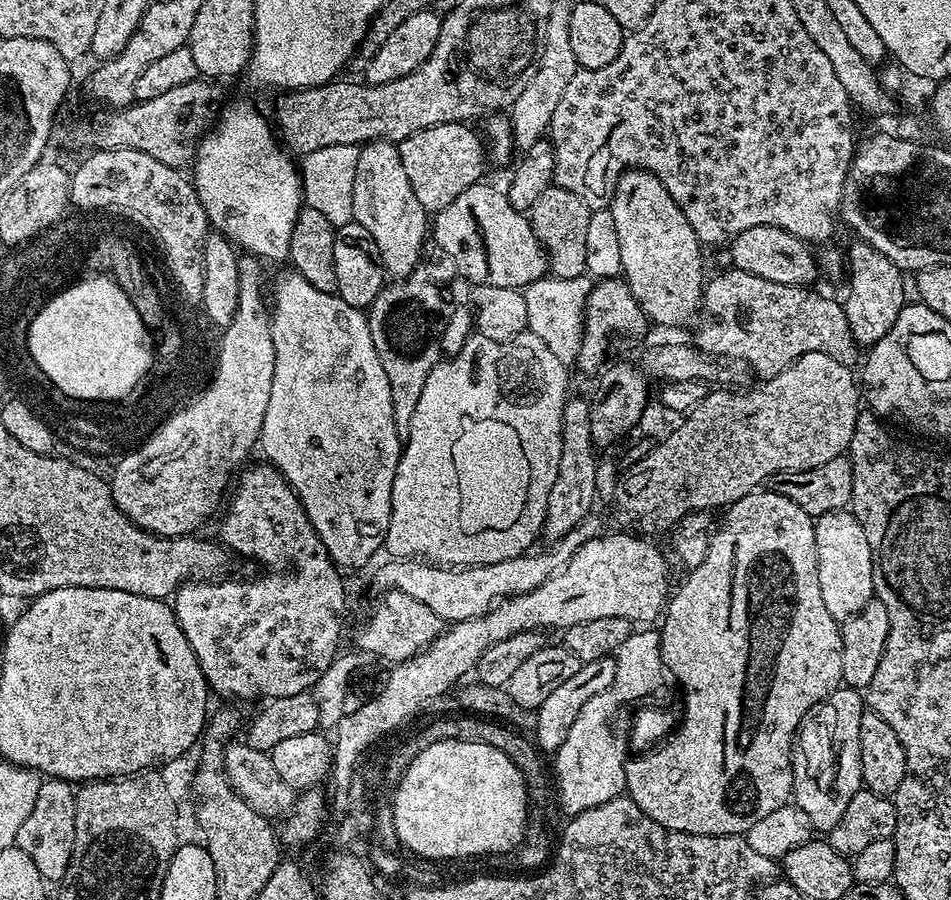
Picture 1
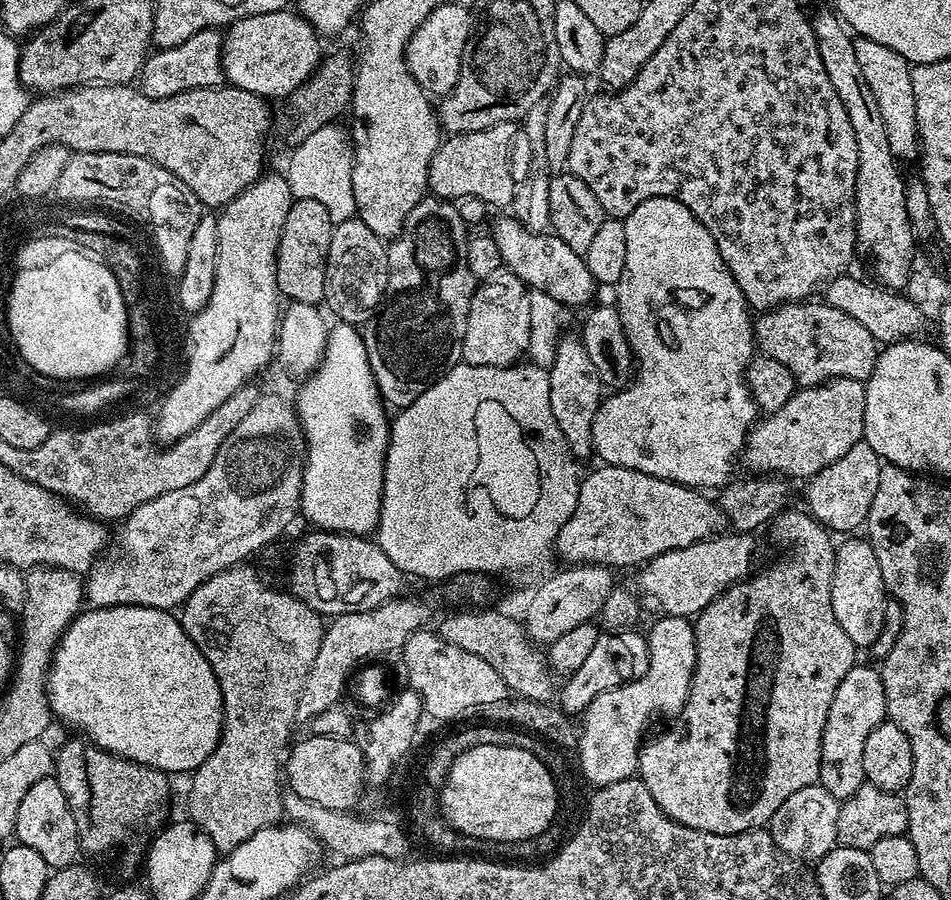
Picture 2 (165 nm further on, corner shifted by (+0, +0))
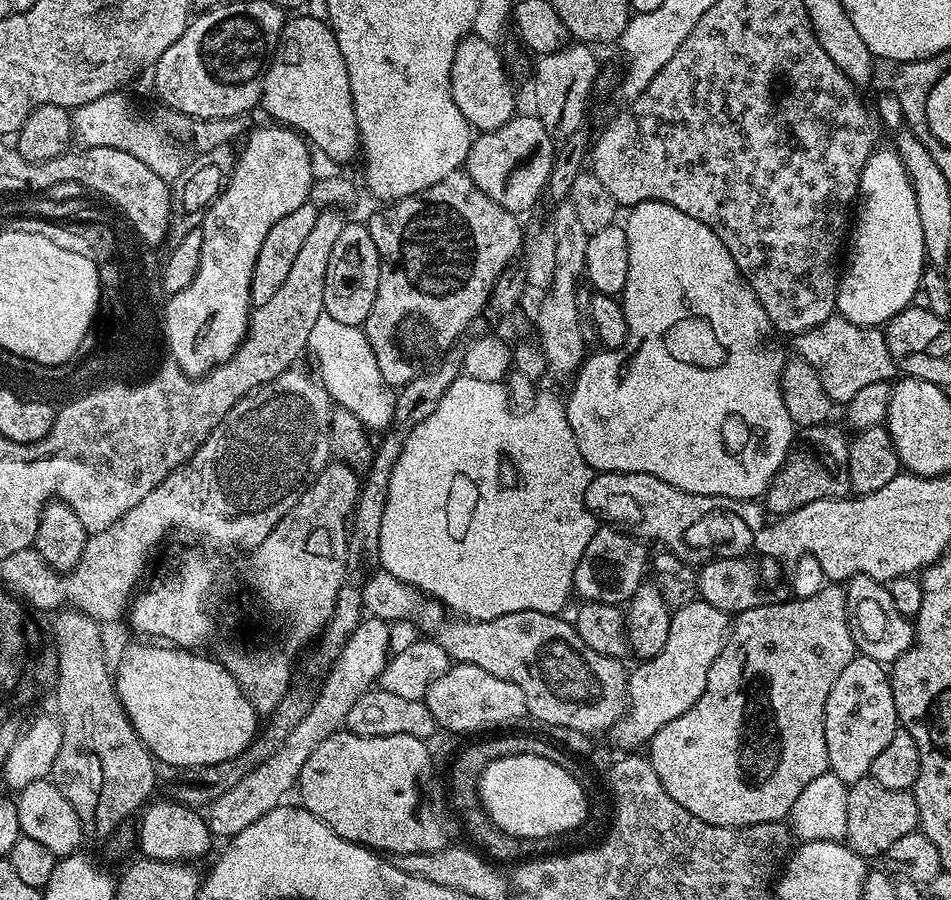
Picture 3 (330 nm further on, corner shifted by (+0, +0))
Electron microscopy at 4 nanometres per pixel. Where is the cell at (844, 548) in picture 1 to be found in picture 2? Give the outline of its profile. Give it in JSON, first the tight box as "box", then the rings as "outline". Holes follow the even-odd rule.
{"box":[832,538,886,650],"outline":[[[848,538],[843,545],[842,543],[836,549],[836,561],[834,562],[834,582],[832,583],[832,605],[834,606],[834,616],[838,618],[838,626],[842,626],[842,630],[846,630],[846,638],[850,638],[850,642],[856,644],[857,649],[868,650],[874,641],[878,638],[878,634],[882,634],[884,629],[884,619],[886,618],[886,593],[884,591],[884,579],[882,578],[882,566],[878,566],[878,554],[874,554],[872,545],[867,539],[852,540],[856,538]]]}

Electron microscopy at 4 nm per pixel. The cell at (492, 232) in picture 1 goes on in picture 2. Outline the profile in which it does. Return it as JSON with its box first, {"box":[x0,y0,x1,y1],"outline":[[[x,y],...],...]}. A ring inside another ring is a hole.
{"box":[492,214,597,308],"outline":[[[504,214],[501,220],[496,220],[492,224],[492,240],[496,243],[496,252],[501,256],[503,263],[511,268],[512,272],[528,285],[531,291],[541,291],[542,294],[548,294],[557,302],[575,308],[578,304],[584,304],[588,299],[592,300],[597,295],[597,282],[590,274],[590,266],[586,266],[581,253],[570,250],[562,238],[554,234],[545,234],[542,232],[531,232],[526,226],[522,226],[520,221],[511,214]]]}

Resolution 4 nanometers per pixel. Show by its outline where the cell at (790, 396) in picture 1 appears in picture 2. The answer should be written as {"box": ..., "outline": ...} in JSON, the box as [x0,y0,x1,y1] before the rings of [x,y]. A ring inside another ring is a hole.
{"box":[742,378,866,478],"outline":[[[838,378],[828,380],[818,388],[800,388],[777,412],[767,413],[757,419],[750,439],[744,445],[742,453],[743,463],[748,463],[752,474],[779,474],[784,478],[817,476],[830,462],[838,462],[846,450],[850,450],[859,440],[864,439],[864,419],[866,418],[866,390],[865,381],[854,378]]]}

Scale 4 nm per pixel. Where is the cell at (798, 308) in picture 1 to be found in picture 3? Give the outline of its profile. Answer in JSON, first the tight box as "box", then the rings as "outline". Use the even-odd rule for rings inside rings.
{"box":[794,314,898,406],"outline":[[[833,314],[826,318],[826,322],[801,332],[795,337],[794,344],[795,355],[814,366],[814,374],[818,374],[822,381],[822,390],[826,390],[828,397],[840,406],[847,406],[858,390],[871,386],[873,382],[891,381],[898,372],[879,327],[863,328],[839,314]]]}

